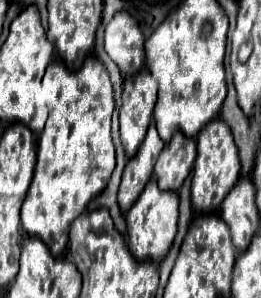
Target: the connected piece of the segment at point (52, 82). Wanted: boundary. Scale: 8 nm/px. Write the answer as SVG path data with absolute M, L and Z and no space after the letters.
M88 55L78 71L70 71L58 61L50 63L42 83L50 113L44 131L38 135L38 163L22 205L22 229L40 237L52 255L58 257L66 251L72 219L106 187L114 171L114 143L110 135L114 97L108 71L96 55Z

